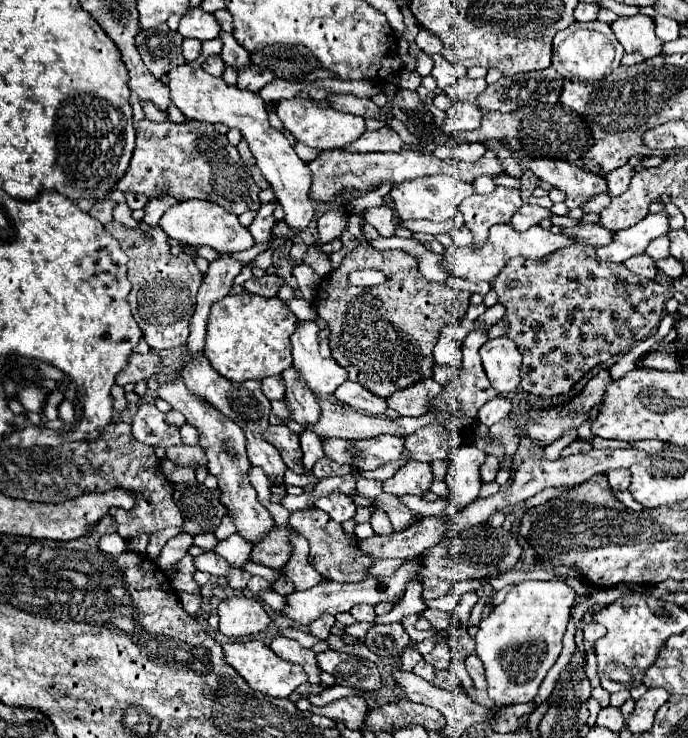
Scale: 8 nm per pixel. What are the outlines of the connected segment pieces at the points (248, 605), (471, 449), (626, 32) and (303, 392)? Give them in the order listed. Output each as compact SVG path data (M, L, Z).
M238 594L232 596L218 606L220 616L220 632L226 636L252 636L266 630L272 618L266 614L264 606L250 596Z
M462 444L450 450L448 456L448 500L452 506L444 516L458 514L466 504L478 498L480 492L480 466L486 460L486 452L474 444Z
M644 14L620 16L612 30L626 52L638 52L644 58L654 58L662 52L662 40L654 34L654 20Z
M288 368L284 374L284 384L286 384L286 408L290 410L290 420L298 424L314 424L320 418L320 406L318 398L298 380L296 368Z

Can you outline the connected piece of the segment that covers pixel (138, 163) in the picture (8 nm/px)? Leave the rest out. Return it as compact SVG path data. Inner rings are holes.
M140 120L136 122L136 148L130 160L130 170L118 182L122 192L138 192L148 198L158 194L170 194L178 202L198 198L216 202L228 212L234 210L258 210L260 188L252 182L238 148L228 144L226 136L218 134L212 124L206 122L182 122L174 124ZM256 186L256 192L254 192ZM256 206L256 208L254 208Z

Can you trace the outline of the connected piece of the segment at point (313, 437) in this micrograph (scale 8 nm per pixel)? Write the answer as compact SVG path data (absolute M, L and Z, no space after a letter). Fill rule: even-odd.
M304 430L300 434L300 446L302 446L302 452L304 452L304 466L306 470L310 470L314 466L314 462L318 458L322 458L322 438L318 438L318 434L312 434L310 430Z

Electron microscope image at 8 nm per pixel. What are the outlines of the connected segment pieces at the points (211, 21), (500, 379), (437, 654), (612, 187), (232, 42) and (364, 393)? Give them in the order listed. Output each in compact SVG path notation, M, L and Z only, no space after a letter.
M200 6L186 12L180 20L180 26L178 26L178 32L184 36L184 38L196 38L196 40L212 40L212 38L218 38L218 32L220 32L220 26L216 22L216 18L208 12L204 12Z
M498 336L494 340L488 340L482 346L480 356L484 372L494 390L502 394L502 392L512 392L520 386L522 354L518 354L518 346L514 346L510 338Z
M436 642L434 644L434 650L430 654L424 656L424 660L428 664L432 664L436 670L448 670L448 664L450 664L450 646L448 642Z
M630 164L622 166L622 168L616 168L612 174L606 176L608 180L608 194L610 196L618 196L618 194L624 194L628 188L630 188L630 182L634 178L634 168Z
M220 32L220 40L224 42L224 48L222 48L222 60L228 64L228 66L244 66L244 64L250 64L250 54L236 42L236 38L230 34L230 32Z
M346 380L342 386L338 386L334 396L342 404L346 404L362 414L384 414L384 410L388 408L384 398L368 392L364 386L360 386L358 382L350 382L350 380Z

